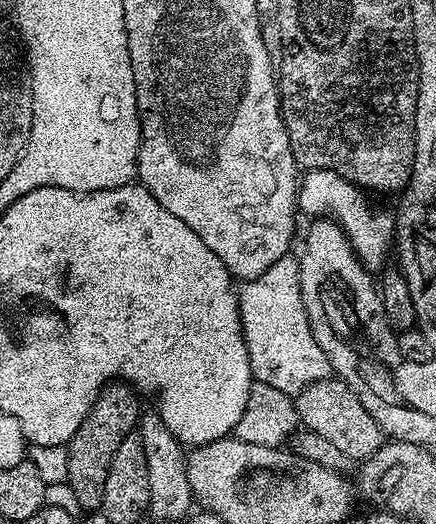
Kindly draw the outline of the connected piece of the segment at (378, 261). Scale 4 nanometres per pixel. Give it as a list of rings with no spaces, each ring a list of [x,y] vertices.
[[[310,170],[301,177],[298,186],[298,210],[304,217],[309,218],[325,218],[334,220],[344,230],[344,234],[348,238],[348,242],[354,248],[354,252],[358,255],[363,266],[367,270],[381,269],[382,263],[386,260],[386,255],[391,255],[392,249],[396,244],[396,216],[393,211],[390,212],[382,204],[377,204],[377,199],[371,198],[357,184],[353,184],[351,180],[346,180],[340,174],[336,174],[332,170]]]

